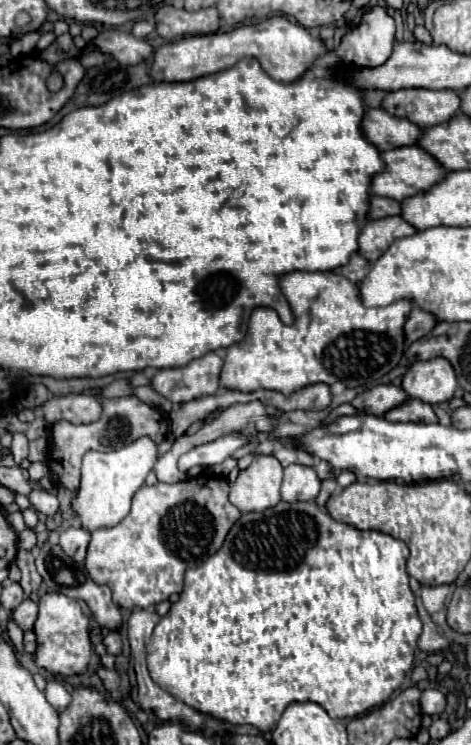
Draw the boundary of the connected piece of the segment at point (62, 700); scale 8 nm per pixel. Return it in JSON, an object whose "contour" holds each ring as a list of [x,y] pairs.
{"contour":[[[48,681],[48,683],[46,683],[44,695],[46,695],[46,699],[50,701],[50,705],[52,705],[58,713],[62,713],[62,711],[68,707],[68,703],[70,703],[70,693],[68,693],[60,683],[56,683],[56,681]]]}

